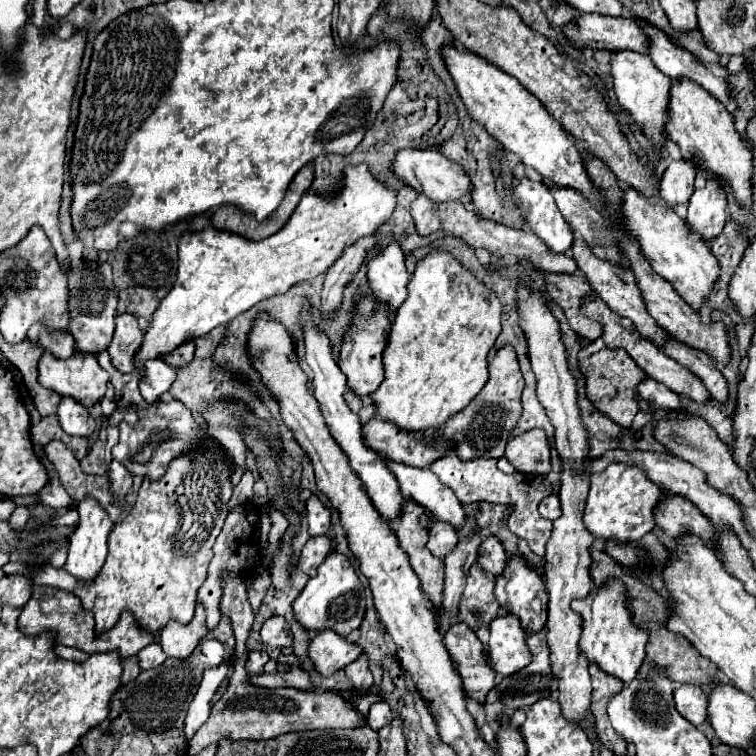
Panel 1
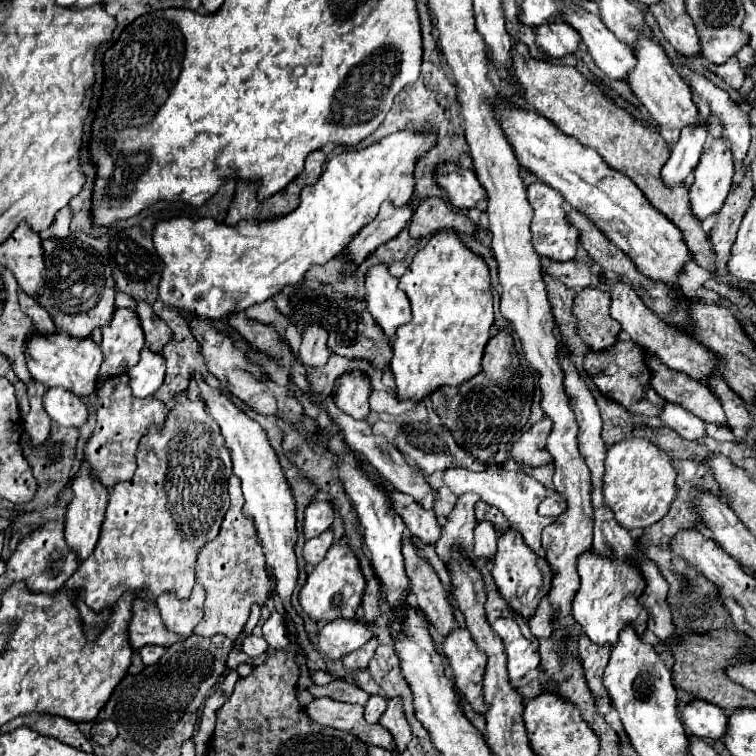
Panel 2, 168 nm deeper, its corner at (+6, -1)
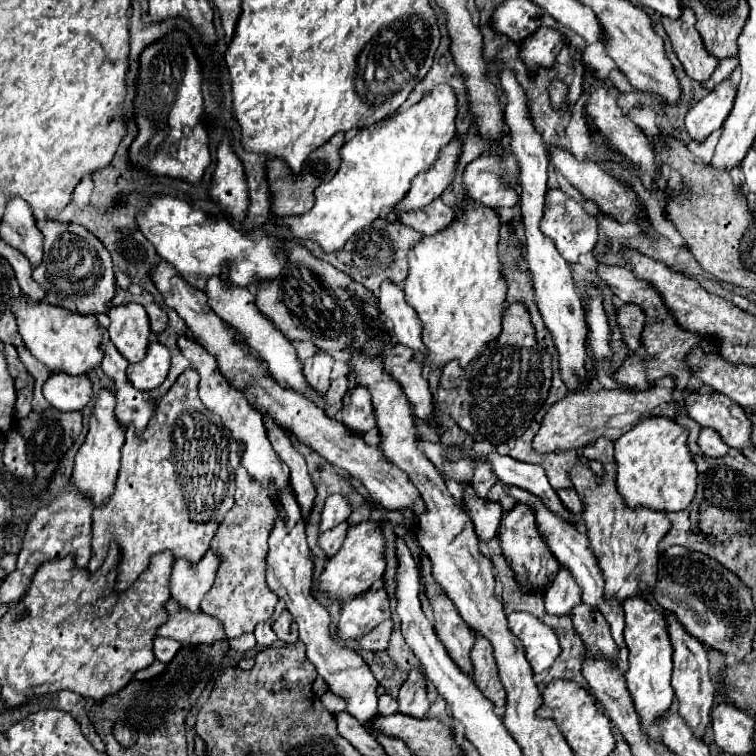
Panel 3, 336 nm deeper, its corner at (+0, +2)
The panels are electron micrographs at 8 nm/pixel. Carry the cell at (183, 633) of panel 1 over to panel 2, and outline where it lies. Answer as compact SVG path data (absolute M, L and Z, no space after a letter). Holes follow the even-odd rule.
M199 584L193 586L191 598L187 602L179 602L175 594L161 594L157 598L157 606L161 610L167 630L181 636L193 634L193 628L203 618L203 602L205 602L205 590Z

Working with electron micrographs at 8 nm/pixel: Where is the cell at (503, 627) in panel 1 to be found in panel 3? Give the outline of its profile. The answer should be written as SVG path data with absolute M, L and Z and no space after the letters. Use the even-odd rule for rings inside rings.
M511 613L507 619L509 629L525 647L525 657L533 673L547 671L561 651L557 635L545 623L537 621L531 613Z

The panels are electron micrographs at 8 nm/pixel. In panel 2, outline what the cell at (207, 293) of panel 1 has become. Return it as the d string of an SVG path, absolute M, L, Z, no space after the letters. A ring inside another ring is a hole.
M435 126L429 130L399 130L381 140L373 142L361 150L339 152L331 158L321 174L321 178L301 190L301 204L291 214L283 218L269 218L267 222L239 222L235 226L217 222L213 218L191 220L187 216L175 216L169 220L157 220L153 226L153 246L159 252L163 266L159 294L161 300L175 308L187 308L197 314L197 318L219 320L229 312L245 310L253 304L261 304L285 286L299 282L311 266L325 264L335 258L349 240L367 226L379 212L385 200L401 206L405 204L415 188L415 162L435 146Z

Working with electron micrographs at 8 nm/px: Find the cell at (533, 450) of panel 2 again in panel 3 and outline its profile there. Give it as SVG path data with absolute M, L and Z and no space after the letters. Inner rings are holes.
M665 377L649 391L607 391L607 389L585 389L577 393L567 393L565 399L553 403L541 423L539 433L533 439L533 447L539 453L555 453L555 451L567 451L567 449L581 449L593 439L607 437L617 439L629 429L633 429L641 419L653 417L653 415L665 415L673 419L675 415L675 403L671 397L673 391L673 379Z

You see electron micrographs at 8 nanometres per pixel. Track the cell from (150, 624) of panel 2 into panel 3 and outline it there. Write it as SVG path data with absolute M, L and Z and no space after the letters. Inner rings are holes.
M169 599L165 603L167 621L157 629L159 637L169 637L179 643L215 643L219 639L225 639L225 633L221 631L221 625L215 619L209 619L209 615L189 615L189 611L181 609L179 603Z

